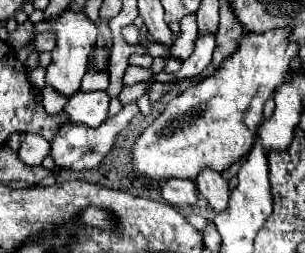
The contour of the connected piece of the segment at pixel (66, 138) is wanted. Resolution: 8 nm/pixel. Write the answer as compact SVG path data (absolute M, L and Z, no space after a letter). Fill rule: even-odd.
M133 101L133 103L127 103L119 115L109 117L109 119L103 121L103 125L97 127L97 129L91 129L91 127L79 125L79 123L77 123L77 125L75 125L75 123L65 123L65 125L59 129L59 133L55 135L55 139L51 141L51 157L55 159L55 165L57 165L59 169L75 169L75 171L83 171L83 169L93 169L93 167L97 167L97 165L107 157L107 153L111 151L117 133L123 131L123 129L129 125L129 121L133 119L133 115L135 115L137 111L139 111L139 107L137 107L135 101Z

